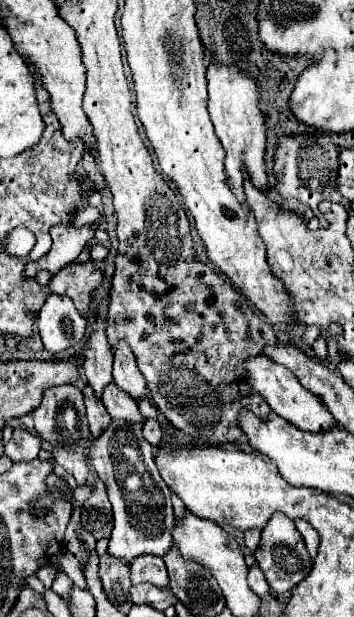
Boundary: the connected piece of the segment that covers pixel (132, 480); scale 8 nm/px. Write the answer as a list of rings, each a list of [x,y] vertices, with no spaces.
[[[111,422],[111,426],[91,442],[89,462],[105,482],[113,504],[115,526],[109,538],[109,554],[127,562],[143,554],[165,556],[173,546],[171,526],[175,516],[171,508],[171,490],[157,470],[153,446],[143,438],[141,426]]]

